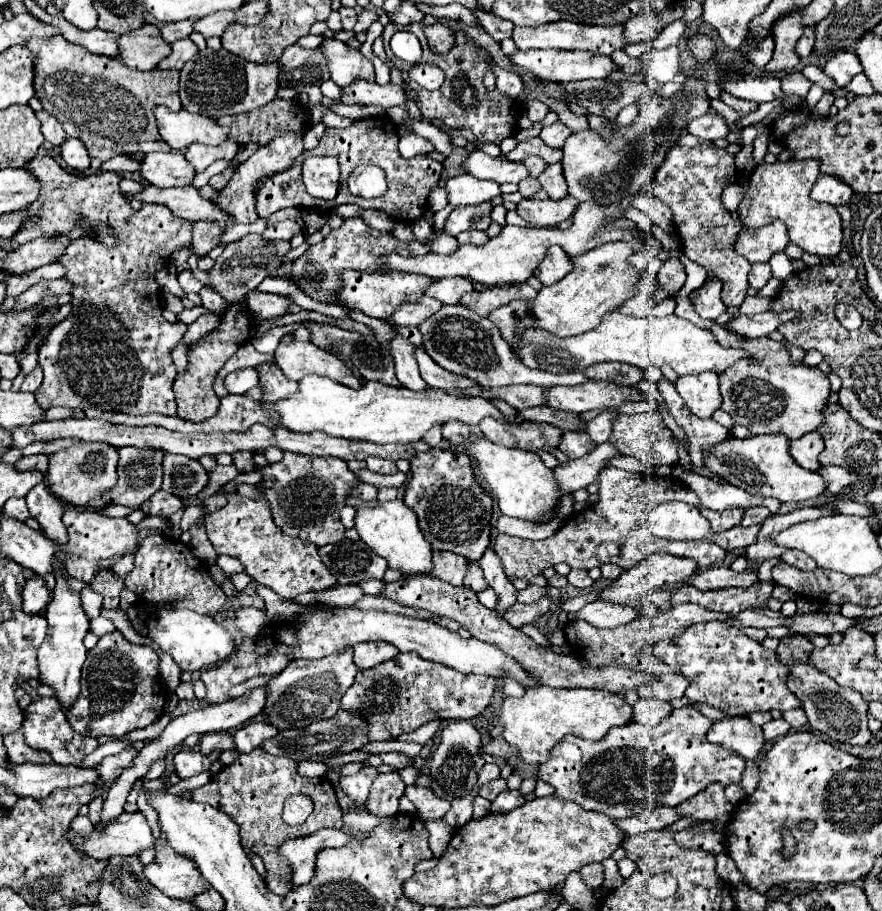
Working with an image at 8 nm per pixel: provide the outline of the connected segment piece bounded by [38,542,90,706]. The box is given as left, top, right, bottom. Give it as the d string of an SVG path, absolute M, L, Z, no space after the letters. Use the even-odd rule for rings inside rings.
M54 542L54 548L58 552L54 554L54 576L56 576L56 588L54 588L54 598L46 608L46 620L48 620L48 634L38 648L38 662L40 662L40 682L48 684L54 688L56 698L62 706L70 706L78 694L80 694L80 670L86 660L86 646L84 646L84 636L90 630L90 618L86 616L82 608L82 600L76 592L70 590L70 580L72 576L68 574L66 566L66 556L68 556L68 544L58 544Z

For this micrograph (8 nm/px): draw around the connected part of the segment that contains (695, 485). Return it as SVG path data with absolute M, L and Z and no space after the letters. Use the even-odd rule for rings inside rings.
M680 464L672 466L674 476L686 482L700 498L700 504L708 510L730 510L730 508L750 508L750 506L766 506L772 514L778 512L780 500L774 498L762 498L762 496L750 496L748 492L742 492L740 488L734 488L732 484L716 482L708 476L700 476L696 472L684 472Z

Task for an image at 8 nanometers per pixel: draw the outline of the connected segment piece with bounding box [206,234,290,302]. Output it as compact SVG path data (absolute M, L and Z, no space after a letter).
M246 234L242 240L228 244L224 248L224 252L216 258L214 266L206 272L208 280L210 280L210 288L214 292L218 292L226 302L242 300L246 296L246 292L254 290L270 274L270 270L280 264L280 258L288 250L290 250L288 242L282 242L282 240L268 242L256 234Z

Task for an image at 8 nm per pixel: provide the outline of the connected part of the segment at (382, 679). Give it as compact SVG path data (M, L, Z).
M404 652L404 654L398 654L394 660L382 662L374 668L358 670L358 676L356 676L354 684L342 696L342 710L356 712L368 722L368 732L366 734L368 734L370 740L392 740L392 738L396 738L404 732L412 732L412 730L420 728L422 724L426 724L430 720L446 720L446 718L466 720L466 718L474 718L474 716L482 714L484 708L490 704L494 690L496 690L496 678L494 676L462 674L454 668L446 668L444 664L422 660L422 656L418 656L416 652L412 652L412 654Z

